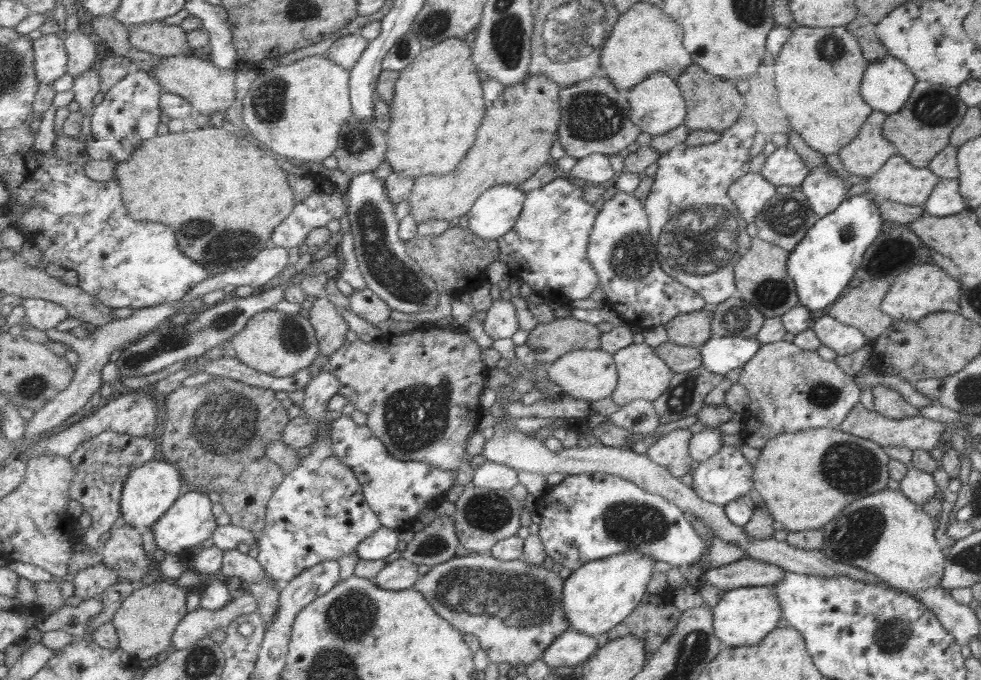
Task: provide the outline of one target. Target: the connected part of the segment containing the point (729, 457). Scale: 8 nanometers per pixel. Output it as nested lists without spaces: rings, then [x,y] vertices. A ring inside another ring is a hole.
[[[724,445],[710,459],[699,463],[694,473],[692,486],[696,494],[706,502],[724,506],[735,498],[748,495],[755,490],[753,488],[754,465],[750,464],[746,457],[732,445]],[[752,491],[752,492],[751,492]]]

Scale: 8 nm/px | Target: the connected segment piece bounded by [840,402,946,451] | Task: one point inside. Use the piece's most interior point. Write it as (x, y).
(915, 432)

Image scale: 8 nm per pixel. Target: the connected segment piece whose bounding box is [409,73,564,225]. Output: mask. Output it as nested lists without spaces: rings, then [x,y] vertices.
[[[533,73],[529,75],[525,82],[508,87],[504,96],[500,98],[500,100],[496,100],[494,106],[488,110],[488,120],[484,120],[484,128],[480,128],[480,140],[476,142],[475,148],[472,148],[472,151],[466,156],[463,164],[460,164],[458,170],[448,175],[425,175],[417,180],[416,188],[414,188],[414,192],[412,193],[412,199],[409,201],[411,204],[411,214],[416,217],[416,221],[422,225],[422,223],[433,219],[448,221],[452,221],[454,218],[460,219],[463,216],[469,215],[481,196],[493,187],[500,185],[514,185],[514,187],[518,187],[526,183],[526,181],[532,180],[545,165],[552,164],[554,162],[552,158],[552,146],[554,146],[556,141],[560,142],[560,125],[561,120],[564,118],[563,100],[561,100],[562,89],[564,89],[564,86],[561,86],[561,84],[558,84],[555,80],[548,78],[546,75],[536,75]]]

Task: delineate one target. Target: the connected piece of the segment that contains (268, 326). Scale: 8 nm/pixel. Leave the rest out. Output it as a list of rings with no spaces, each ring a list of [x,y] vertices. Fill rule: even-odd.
[[[278,309],[265,310],[249,320],[248,326],[232,338],[237,357],[260,372],[289,377],[314,364],[321,357],[320,341],[311,319]]]

